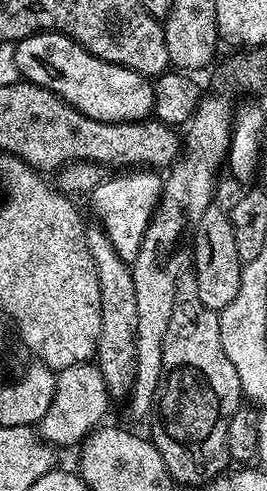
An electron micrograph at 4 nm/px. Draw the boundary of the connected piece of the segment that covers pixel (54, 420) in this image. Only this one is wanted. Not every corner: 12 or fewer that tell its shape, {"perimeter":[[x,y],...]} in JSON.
{"perimeter":[[96,363],[57,372],[40,439],[80,445],[111,397]]}

